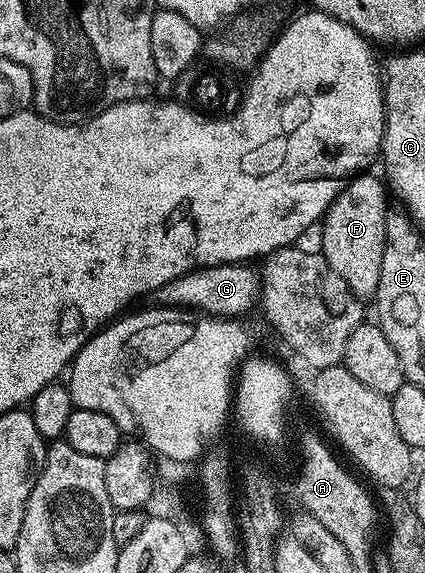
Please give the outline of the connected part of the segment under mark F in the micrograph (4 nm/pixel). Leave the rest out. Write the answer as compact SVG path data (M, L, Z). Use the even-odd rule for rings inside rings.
M371 175L350 178L321 218L323 258L360 299L374 298L377 291L377 279L381 279L381 255L385 255L385 219L389 212L384 182L367 176Z

